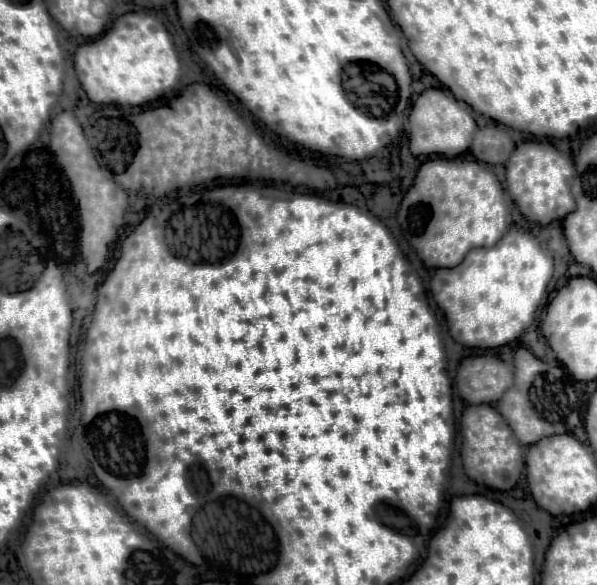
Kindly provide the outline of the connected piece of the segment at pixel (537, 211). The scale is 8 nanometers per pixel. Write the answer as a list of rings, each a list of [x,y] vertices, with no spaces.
[[[528,140],[514,148],[506,162],[506,184],[508,192],[518,204],[520,212],[538,224],[550,224],[552,220],[562,220],[574,208],[572,200],[572,178],[574,178],[574,164],[572,158],[560,150],[556,150],[550,142],[536,142]]]

